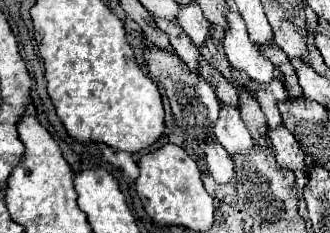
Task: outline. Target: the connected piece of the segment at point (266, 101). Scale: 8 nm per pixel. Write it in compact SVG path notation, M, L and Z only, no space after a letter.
M280 80L270 82L270 84L262 84L256 92L256 100L260 102L260 108L266 114L266 120L268 120L270 128L284 126L284 122L280 118L280 112L278 112L278 104L282 100L288 100L288 96L286 96L286 90L284 90Z

